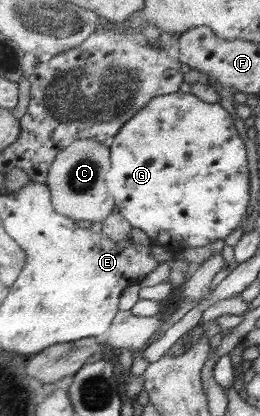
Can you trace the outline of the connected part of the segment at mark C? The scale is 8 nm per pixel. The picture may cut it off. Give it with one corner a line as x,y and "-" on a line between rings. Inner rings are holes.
78,140
68,148
60,151
55,164
48,174
48,185
51,189
52,201
58,213
71,217
76,221
99,221
104,223
112,212
116,211
115,197
109,192
106,173
110,171
111,148
99,141

